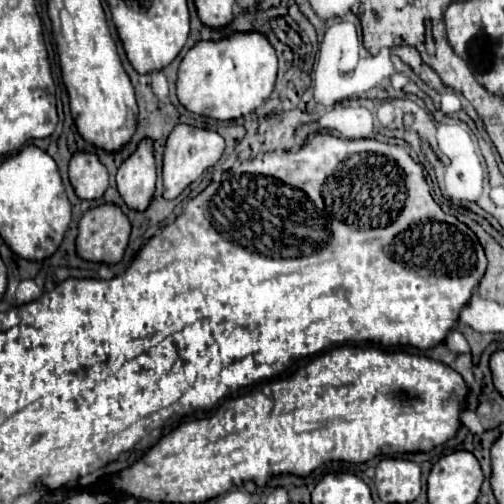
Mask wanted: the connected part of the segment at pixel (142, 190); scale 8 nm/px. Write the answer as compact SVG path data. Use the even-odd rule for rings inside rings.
M143 140L137 150L117 170L117 190L131 210L145 212L155 190L155 158L149 140Z

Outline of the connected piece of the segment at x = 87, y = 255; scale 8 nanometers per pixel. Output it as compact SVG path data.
M101 204L83 214L75 248L83 260L117 264L123 258L129 234L127 216L115 204Z

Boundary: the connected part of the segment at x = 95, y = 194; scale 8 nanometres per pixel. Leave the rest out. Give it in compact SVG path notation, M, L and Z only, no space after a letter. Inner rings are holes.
M75 154L69 164L69 182L81 200L97 200L107 190L107 168L95 154Z

